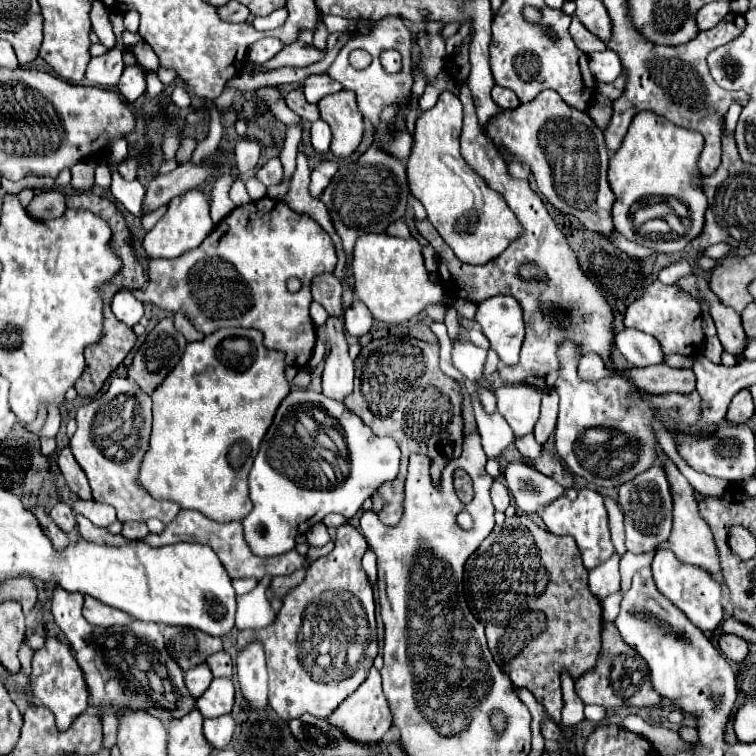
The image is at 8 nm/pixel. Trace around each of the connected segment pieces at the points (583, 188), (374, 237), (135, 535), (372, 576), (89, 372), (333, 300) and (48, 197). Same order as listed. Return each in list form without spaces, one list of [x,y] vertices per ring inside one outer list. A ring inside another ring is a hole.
[[[543,90],[531,102],[497,112],[483,130],[499,150],[513,154],[529,166],[539,192],[555,208],[579,218],[587,228],[609,236],[607,232],[613,228],[613,192],[607,184],[609,154],[603,130],[591,120],[589,110],[577,110],[553,90]]]
[[[365,234],[357,240],[353,250],[353,280],[355,296],[369,308],[375,322],[405,324],[431,302],[445,298],[441,284],[431,284],[423,266],[421,246],[415,238],[403,240],[387,234]]]
[[[125,522],[121,536],[125,536],[127,540],[141,540],[147,534],[147,526],[143,522]]]
[[[367,549],[362,558],[362,566],[367,573],[371,585],[374,586],[377,581],[377,566],[376,566],[376,556],[373,551]]]
[[[103,302],[103,334],[101,340],[85,348],[85,370],[75,382],[77,392],[83,398],[95,398],[101,390],[105,378],[123,362],[123,358],[133,348],[137,336],[135,332],[121,324],[109,304]]]
[[[333,272],[315,276],[311,282],[311,294],[329,314],[341,314],[341,282]]]
[[[57,188],[43,190],[41,194],[37,194],[29,202],[29,206],[25,210],[35,220],[51,220],[51,218],[57,218],[57,216],[61,216],[67,210],[65,194],[61,190],[57,190]]]

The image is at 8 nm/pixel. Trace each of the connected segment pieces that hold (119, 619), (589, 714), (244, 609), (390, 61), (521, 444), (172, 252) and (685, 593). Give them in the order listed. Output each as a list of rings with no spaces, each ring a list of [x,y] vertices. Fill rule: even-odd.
[[[85,596],[85,604],[83,604],[83,616],[87,622],[95,624],[95,626],[101,626],[101,628],[123,628],[123,626],[129,626],[135,618],[131,618],[129,614],[121,612],[121,610],[115,610],[111,606],[105,606],[103,602],[97,602],[89,596]]]
[[[587,704],[585,706],[585,718],[593,720],[593,722],[601,722],[605,718],[605,708],[597,706],[597,704]]]
[[[265,576],[259,586],[243,596],[237,596],[237,620],[235,626],[239,630],[257,630],[267,628],[275,620],[275,612],[269,606],[269,600],[265,598],[265,588],[271,584],[271,576]]]
[[[385,50],[381,54],[381,63],[386,72],[397,73],[402,68],[401,55],[396,50]]]
[[[527,434],[523,440],[519,440],[517,444],[517,450],[523,454],[523,456],[527,456],[527,458],[537,458],[537,454],[541,454],[541,446],[535,442],[535,438],[533,438],[533,434]]]
[[[189,190],[183,196],[177,196],[177,198],[173,198],[169,202],[167,214],[153,226],[153,230],[147,232],[147,236],[143,240],[143,248],[145,248],[149,260],[177,258],[183,252],[195,248],[197,244],[201,244],[213,228],[215,228],[215,224],[209,218],[207,196],[203,192],[199,192],[199,190]]]
[[[659,550],[651,562],[651,572],[653,572],[653,580],[657,584],[657,590],[665,598],[669,598],[705,634],[713,634],[721,626],[721,622],[723,622],[723,606],[721,606],[723,588],[707,570],[681,562],[669,550]]]

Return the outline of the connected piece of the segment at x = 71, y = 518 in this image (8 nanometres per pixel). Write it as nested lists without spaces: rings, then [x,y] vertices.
[[[59,502],[59,504],[55,504],[53,508],[51,508],[51,512],[49,512],[49,516],[53,518],[53,522],[63,530],[63,532],[73,532],[75,530],[75,526],[77,526],[77,522],[75,522],[75,514],[73,514],[73,510],[71,510],[71,506],[69,504],[65,504],[65,502]]]

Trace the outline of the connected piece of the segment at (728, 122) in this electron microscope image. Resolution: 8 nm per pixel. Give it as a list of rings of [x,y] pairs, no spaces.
[[[733,104],[733,106],[729,108],[727,116],[725,116],[725,128],[727,128],[729,134],[735,130],[735,124],[737,124],[737,120],[739,120],[739,114],[741,114],[741,106]]]

